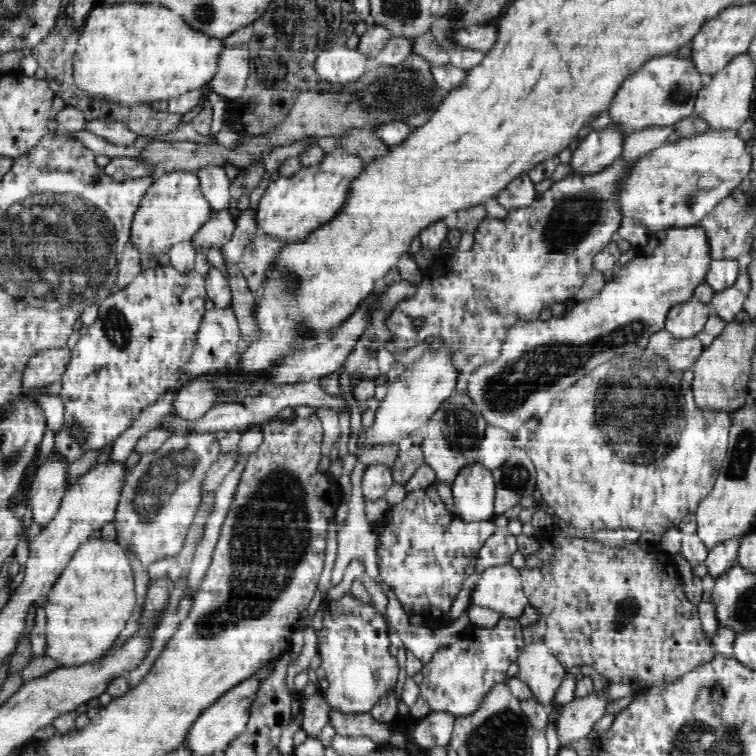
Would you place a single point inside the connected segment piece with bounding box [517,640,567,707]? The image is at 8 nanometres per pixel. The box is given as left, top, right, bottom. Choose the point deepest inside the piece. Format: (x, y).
(539, 668)

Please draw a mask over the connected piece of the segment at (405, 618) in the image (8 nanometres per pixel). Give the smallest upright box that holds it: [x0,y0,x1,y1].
[386,584,471,662]

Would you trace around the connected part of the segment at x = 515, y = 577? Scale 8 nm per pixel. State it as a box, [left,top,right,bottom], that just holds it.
[469,563,527,618]

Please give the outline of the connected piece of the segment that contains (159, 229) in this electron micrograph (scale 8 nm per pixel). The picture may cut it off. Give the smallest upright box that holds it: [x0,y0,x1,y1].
[131,171,215,253]

